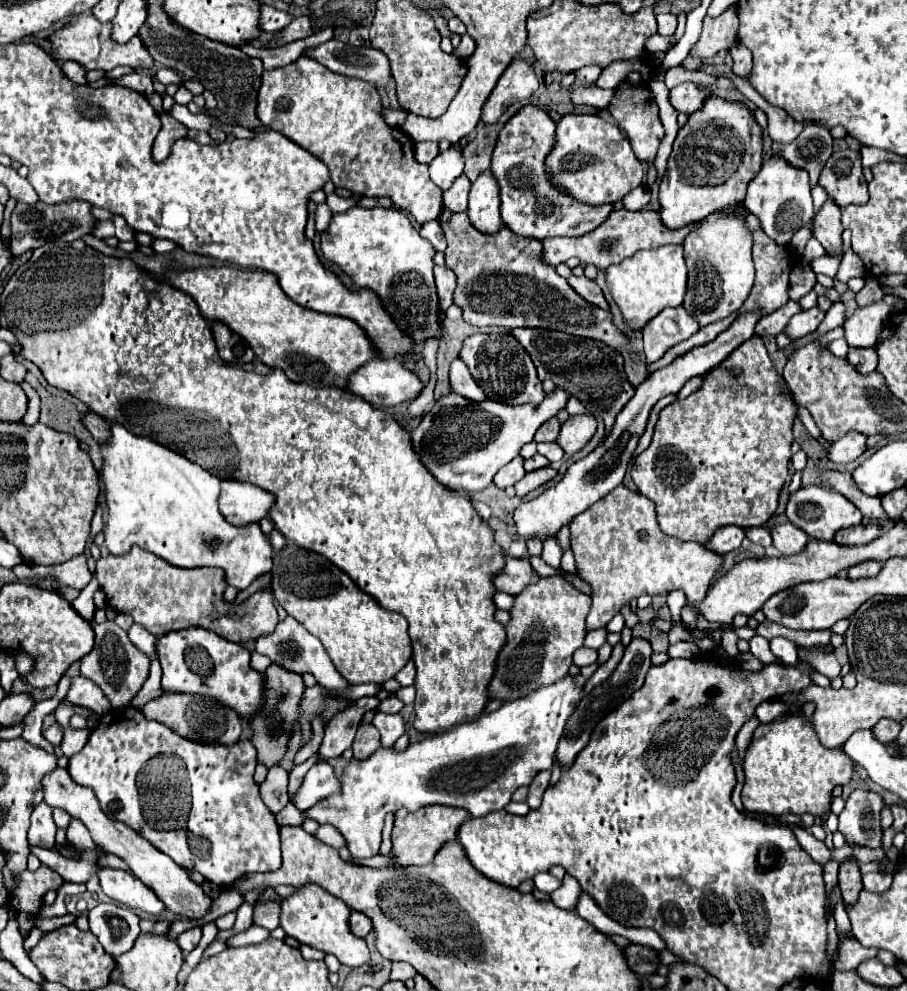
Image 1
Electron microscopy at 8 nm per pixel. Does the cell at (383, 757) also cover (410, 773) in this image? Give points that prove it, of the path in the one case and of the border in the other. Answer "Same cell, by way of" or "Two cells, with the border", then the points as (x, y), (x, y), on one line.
Same cell, by way of (392, 772)

